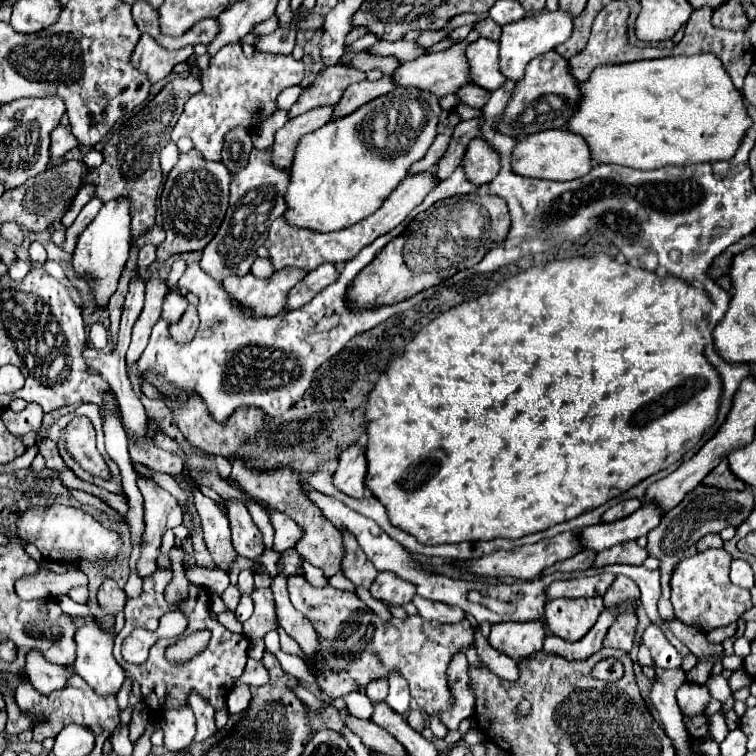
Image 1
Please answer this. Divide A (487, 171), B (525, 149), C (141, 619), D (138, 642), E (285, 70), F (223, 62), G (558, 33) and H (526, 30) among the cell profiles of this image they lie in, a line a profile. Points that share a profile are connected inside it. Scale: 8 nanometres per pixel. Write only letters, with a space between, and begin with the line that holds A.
A
B
C
D
E F
G H

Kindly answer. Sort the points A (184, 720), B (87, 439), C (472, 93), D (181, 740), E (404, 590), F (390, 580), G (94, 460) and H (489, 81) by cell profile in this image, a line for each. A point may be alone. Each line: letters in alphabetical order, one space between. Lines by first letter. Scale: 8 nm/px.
A D
B G
C
E F
H

